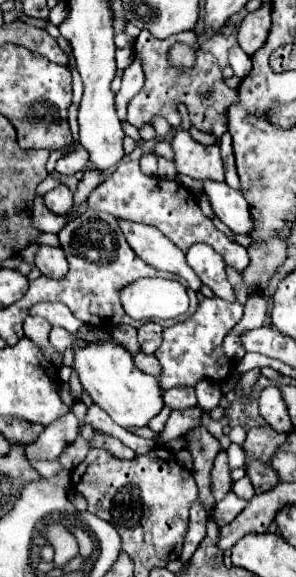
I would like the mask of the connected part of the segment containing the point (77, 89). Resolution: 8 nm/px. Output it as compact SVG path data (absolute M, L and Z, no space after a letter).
M70 67L72 73L72 103L79 106L81 102L81 94L83 94L83 84L81 84L81 76L75 67Z

